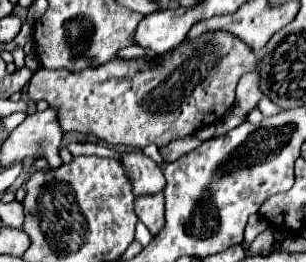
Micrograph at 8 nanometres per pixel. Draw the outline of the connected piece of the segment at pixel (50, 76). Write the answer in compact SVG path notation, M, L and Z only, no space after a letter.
M216 31L194 39L194 43L186 41L178 45L174 51L166 53L162 61L158 61L158 67L150 63L150 57L144 57L130 61L114 59L112 63L80 73L72 73L66 69L38 69L28 85L28 97L34 103L46 101L48 107L58 113L58 123L64 131L90 133L108 141L110 145L132 145L144 149L146 145L154 143L158 149L164 149L176 139L194 135L202 125L212 125L222 119L222 115L234 103L238 79L246 75L246 71L254 71L256 65L258 57L250 51L248 45L244 45L238 37L230 33Z

